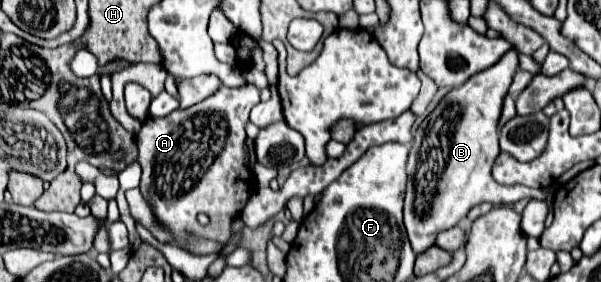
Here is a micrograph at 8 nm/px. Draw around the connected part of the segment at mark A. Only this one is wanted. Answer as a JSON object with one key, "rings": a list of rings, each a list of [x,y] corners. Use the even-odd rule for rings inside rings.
{"rings":[[[245,84],[241,88],[227,88],[221,86],[213,96],[207,100],[187,108],[187,110],[175,110],[169,116],[163,118],[147,118],[147,122],[141,128],[141,150],[139,150],[139,164],[143,168],[141,176],[141,194],[147,198],[149,206],[155,210],[157,222],[161,226],[167,226],[171,234],[175,234],[175,242],[185,248],[187,238],[207,238],[215,240],[221,246],[227,244],[227,238],[231,238],[231,222],[237,220],[243,206],[249,202],[251,194],[255,194],[255,178],[251,168],[245,164],[245,124],[249,122],[251,108],[259,102],[259,90],[251,84]],[[197,214],[209,214],[211,222],[209,226],[197,224]]]}

